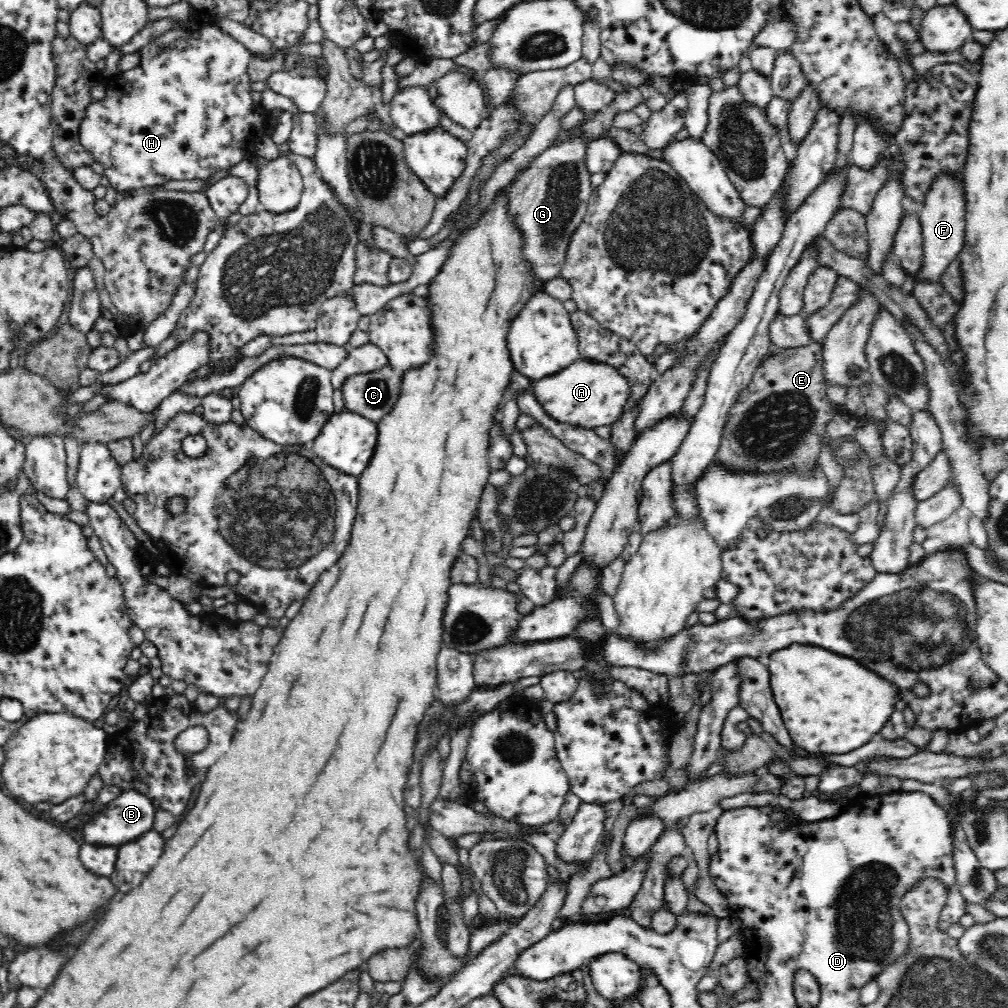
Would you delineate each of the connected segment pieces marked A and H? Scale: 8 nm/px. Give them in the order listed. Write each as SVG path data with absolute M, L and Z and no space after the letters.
M580 359L561 372L535 380L532 393L544 415L552 421L594 430L598 426L611 425L620 418L628 400L629 385L626 377L606 363Z
M192 8L192 16L182 20L174 18L172 28L162 32L160 36L152 38L148 44L137 50L139 54L139 63L130 70L118 73L111 81L107 81L105 97L102 100L91 102L84 111L81 118L78 136L82 146L93 156L96 162L100 162L104 167L104 175L110 181L117 192L133 191L148 187L159 187L169 181L182 180L209 180L217 172L228 170L242 160L249 159L254 161L257 157L258 146L262 144L264 136L272 135L272 124L269 121L270 115L264 111L263 107L252 100L252 79L248 74L248 63L251 52L235 40L228 32L225 32L217 22L212 12L206 9Z

